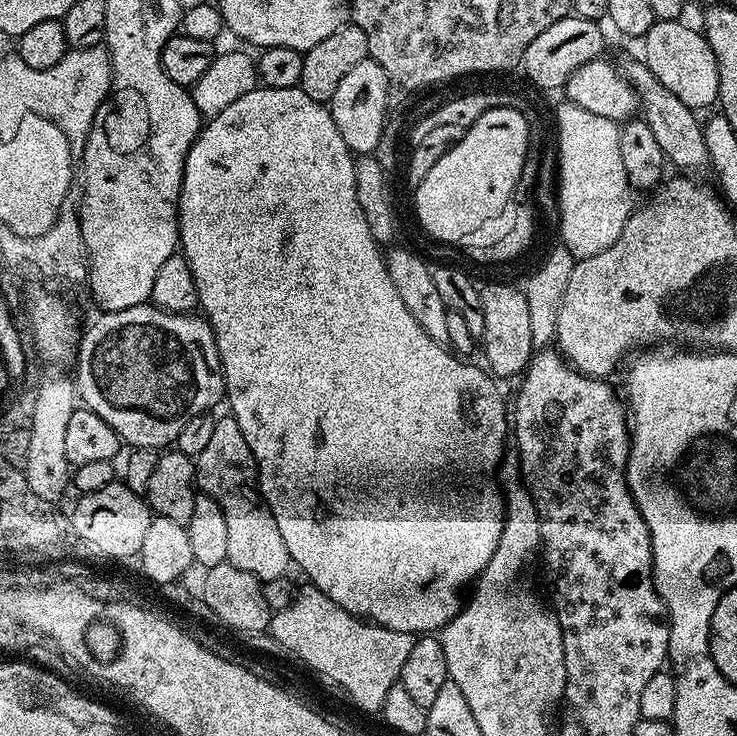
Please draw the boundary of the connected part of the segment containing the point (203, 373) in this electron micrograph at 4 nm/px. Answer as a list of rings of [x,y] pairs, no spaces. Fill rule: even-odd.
[[[149,302],[147,304],[139,304],[138,306],[130,306],[126,310],[114,310],[97,315],[97,320],[92,325],[83,329],[80,337],[80,346],[76,353],[74,361],[74,369],[76,368],[76,376],[74,375],[74,388],[78,393],[78,400],[83,407],[89,408],[94,414],[98,414],[98,418],[102,418],[102,422],[106,422],[106,426],[110,426],[117,434],[121,441],[129,449],[138,448],[155,448],[164,450],[169,447],[178,438],[178,434],[182,434],[182,426],[186,426],[186,422],[190,422],[190,418],[194,418],[203,412],[213,411],[217,406],[216,403],[225,399],[224,395],[224,375],[220,369],[220,359],[218,358],[218,346],[214,342],[214,334],[208,321],[200,314],[185,314],[183,312],[164,312],[157,308],[155,304]]]

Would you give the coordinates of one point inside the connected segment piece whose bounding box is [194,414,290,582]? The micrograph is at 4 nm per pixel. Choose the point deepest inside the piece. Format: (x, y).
(226, 471)

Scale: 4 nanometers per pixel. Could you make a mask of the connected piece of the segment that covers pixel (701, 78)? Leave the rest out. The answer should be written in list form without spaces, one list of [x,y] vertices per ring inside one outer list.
[[[657,20],[654,26],[642,38],[644,56],[642,63],[648,67],[650,74],[670,90],[693,110],[708,108],[717,103],[720,95],[718,82],[718,62],[714,58],[714,50],[710,50],[710,42],[706,42],[703,31],[699,27],[691,28],[679,20]]]

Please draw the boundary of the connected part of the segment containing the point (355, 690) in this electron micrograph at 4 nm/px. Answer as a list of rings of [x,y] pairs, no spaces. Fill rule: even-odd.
[[[311,586],[295,593],[286,610],[272,613],[270,633],[279,647],[297,656],[308,668],[337,684],[364,712],[379,713],[390,686],[398,683],[402,666],[417,637],[410,632],[390,630],[359,616],[351,616],[338,602],[326,598],[322,590]]]

